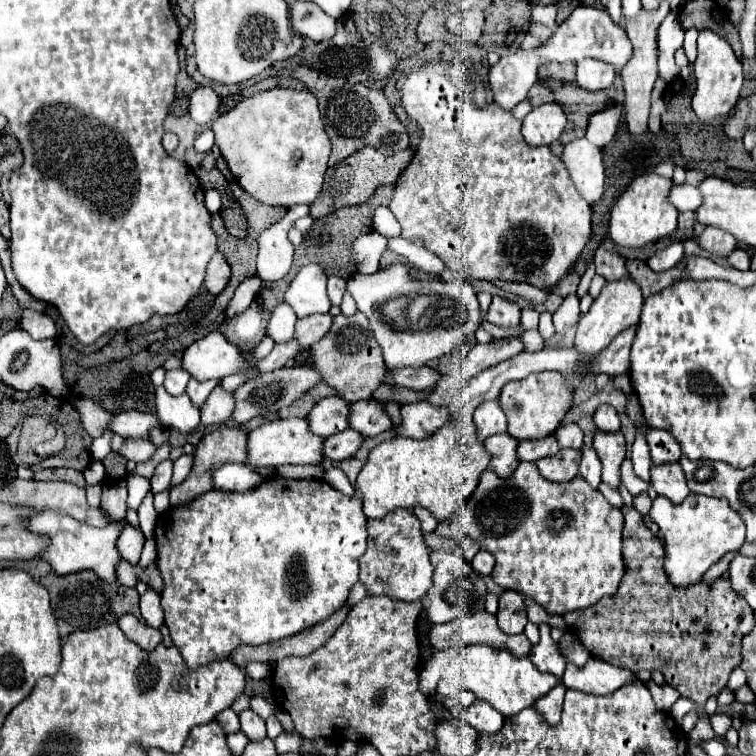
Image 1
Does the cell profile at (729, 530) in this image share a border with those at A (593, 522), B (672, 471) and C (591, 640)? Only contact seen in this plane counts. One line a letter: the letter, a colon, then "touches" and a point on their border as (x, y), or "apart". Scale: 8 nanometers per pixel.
A: apart
B: touches (672, 501)
C: touches (665, 572)

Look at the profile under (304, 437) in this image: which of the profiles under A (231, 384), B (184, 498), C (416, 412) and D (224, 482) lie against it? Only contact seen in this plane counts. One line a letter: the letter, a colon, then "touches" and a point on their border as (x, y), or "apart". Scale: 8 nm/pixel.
A: apart
B: touches (245, 448)
C: apart
D: touches (251, 467)

